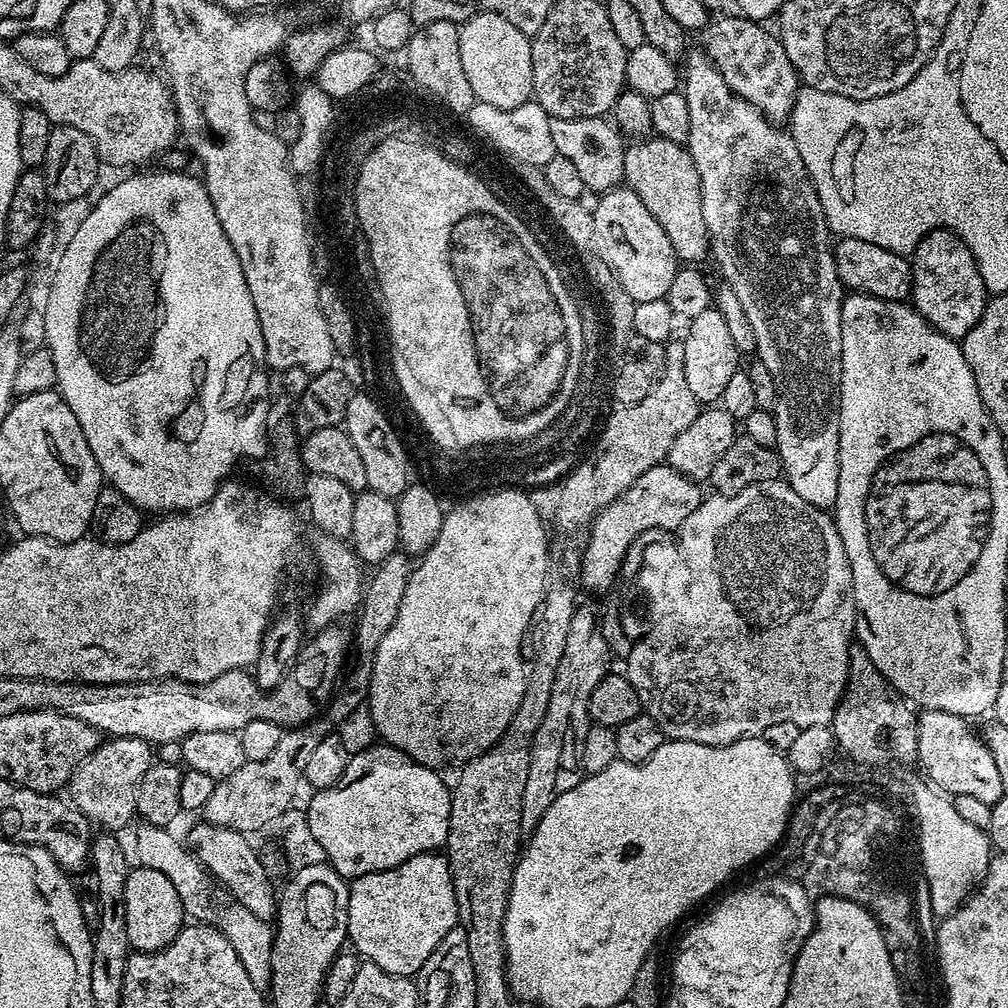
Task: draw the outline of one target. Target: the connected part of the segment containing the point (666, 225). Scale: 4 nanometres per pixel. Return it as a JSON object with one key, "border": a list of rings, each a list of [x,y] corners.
{"border":[[[645,138],[639,142],[629,143],[624,150],[624,180],[632,191],[638,194],[638,198],[642,198],[642,206],[646,206],[646,210],[650,210],[654,218],[658,218],[658,226],[666,230],[666,238],[670,238],[670,246],[674,246],[677,261],[698,262],[694,260],[709,259],[710,237],[702,210],[700,175],[685,145],[659,138]]]}

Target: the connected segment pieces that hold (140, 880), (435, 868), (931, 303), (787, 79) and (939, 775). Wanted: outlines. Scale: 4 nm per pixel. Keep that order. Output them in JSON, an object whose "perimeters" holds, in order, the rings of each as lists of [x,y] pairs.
{"perimeters":[[[[133,867],[126,878],[126,935],[130,937],[132,949],[137,952],[161,952],[167,944],[174,942],[185,923],[186,913],[182,906],[182,898],[178,898],[174,882],[170,882],[170,878],[166,878],[161,869]]],[[[423,852],[421,856],[410,858],[406,862],[402,862],[396,868],[390,870],[382,870],[381,872],[371,872],[365,876],[355,877],[351,881],[348,889],[348,940],[351,947],[365,961],[376,963],[382,970],[388,971],[391,975],[402,977],[415,977],[420,971],[420,967],[426,962],[426,958],[430,958],[430,954],[434,950],[434,946],[438,946],[438,942],[442,942],[442,938],[454,927],[457,927],[458,917],[456,915],[456,899],[454,898],[454,886],[452,885],[452,871],[448,868],[447,859],[443,855],[436,852]]],[[[945,228],[927,232],[910,253],[912,265],[911,307],[943,336],[962,338],[982,318],[990,293],[982,282],[978,262],[955,232]]],[[[740,14],[736,16],[717,17],[709,25],[706,36],[706,45],[704,51],[710,57],[711,62],[719,70],[723,76],[723,81],[730,86],[736,96],[742,97],[744,101],[750,102],[757,109],[764,113],[768,120],[775,124],[785,123],[792,114],[794,105],[796,104],[797,94],[800,89],[799,72],[790,62],[789,55],[781,44],[779,37],[765,30],[765,25],[757,21],[745,17]]],[[[937,708],[921,711],[916,722],[918,764],[928,771],[927,779],[937,789],[952,796],[971,794],[992,805],[1006,795],[1006,789],[1002,786],[1002,778],[998,774],[998,766],[994,766],[990,750],[979,735],[972,736],[972,728],[968,724],[971,723],[965,717]]]]}

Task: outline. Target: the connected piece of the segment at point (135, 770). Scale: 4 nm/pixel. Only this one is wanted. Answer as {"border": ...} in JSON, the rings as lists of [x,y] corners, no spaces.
{"border":[[[117,736],[101,742],[92,753],[72,771],[72,777],[68,779],[66,792],[69,792],[70,803],[86,817],[93,825],[101,824],[101,829],[116,830],[112,828],[124,828],[136,816],[136,787],[142,780],[142,774],[154,763],[154,748],[147,740],[139,736]]]}

